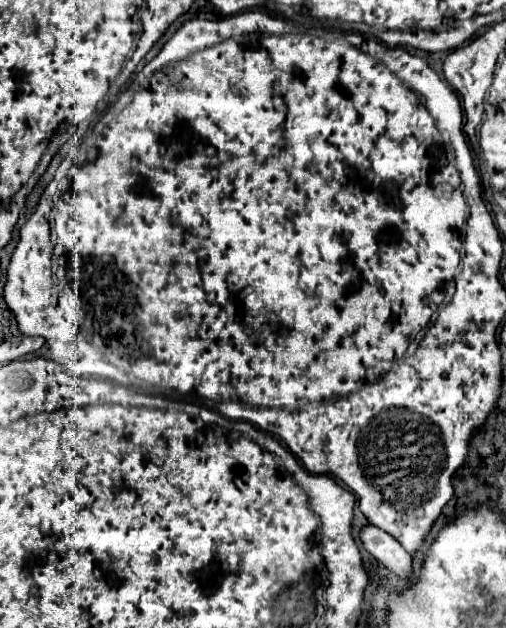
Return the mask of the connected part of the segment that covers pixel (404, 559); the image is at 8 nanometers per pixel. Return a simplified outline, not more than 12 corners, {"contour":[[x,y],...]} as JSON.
{"contour":[[362,529],[364,549],[400,579],[412,557],[386,531]]}

